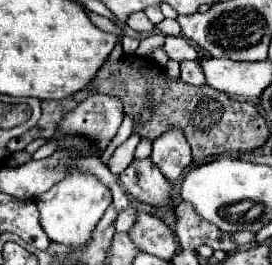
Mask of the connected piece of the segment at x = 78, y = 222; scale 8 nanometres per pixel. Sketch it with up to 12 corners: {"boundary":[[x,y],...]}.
{"boundary":[[72,173],[36,199],[48,239],[90,243],[110,189]]}

